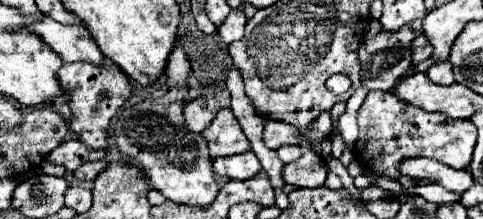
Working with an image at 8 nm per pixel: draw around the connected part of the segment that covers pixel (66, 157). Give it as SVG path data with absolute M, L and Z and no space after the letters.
M71 139L61 143L61 147L57 147L47 161L63 165L67 171L75 171L79 165L87 163L87 161L101 161L105 157L103 151L93 151L89 147L85 147L79 139Z

